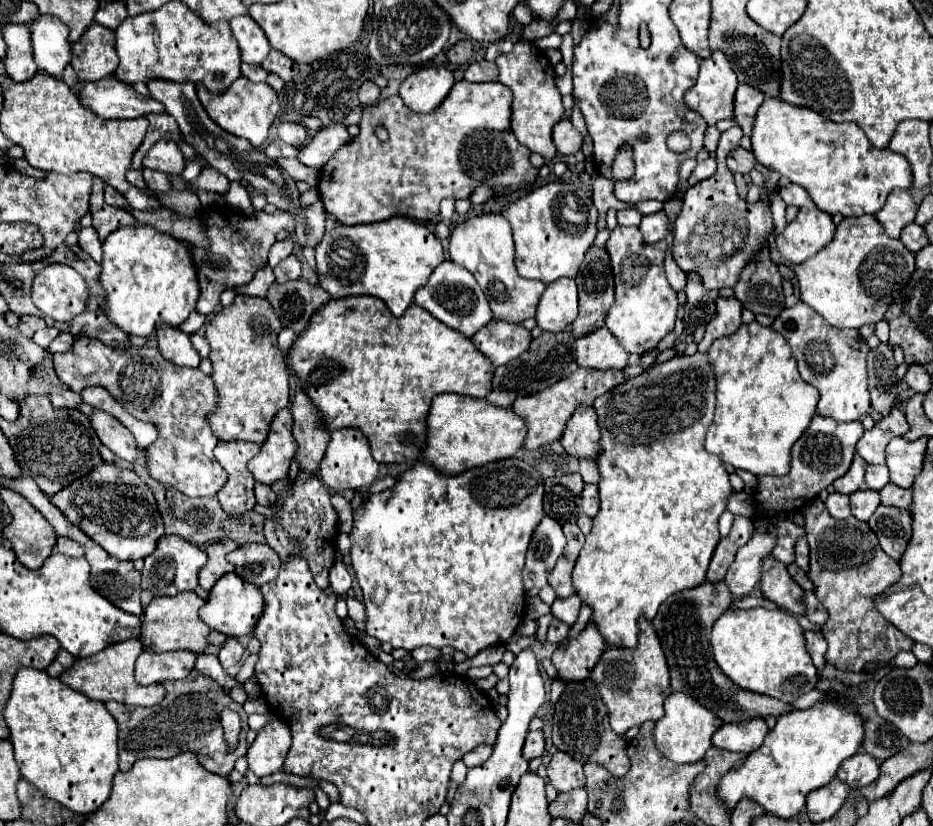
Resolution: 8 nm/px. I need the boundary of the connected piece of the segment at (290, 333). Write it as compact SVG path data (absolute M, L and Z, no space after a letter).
M287 327L283 328L278 335L278 346L279 349L287 354L290 346L296 339L296 334L292 329Z

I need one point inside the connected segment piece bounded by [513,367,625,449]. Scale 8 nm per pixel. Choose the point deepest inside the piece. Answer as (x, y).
(546, 414)

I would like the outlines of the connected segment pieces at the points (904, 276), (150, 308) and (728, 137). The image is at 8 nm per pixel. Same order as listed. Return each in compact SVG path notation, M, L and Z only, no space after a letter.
M861 215L861 219L843 219L837 225L833 241L805 263L793 267L793 271L799 279L803 303L813 307L833 327L859 329L861 325L873 325L883 319L889 303L893 303L897 297L897 291L901 291L901 287L905 287L913 275L915 255L907 251L899 239L889 239L889 235L885 235L883 227L877 223L875 215Z
M151 225L121 227L113 231L103 243L103 263L101 263L101 285L107 291L107 317L129 335L151 337L161 325L181 325L197 305L197 295L201 291L197 271L193 271L193 259L189 259L189 247L185 241L173 235L161 233Z
M735 123L729 131L721 133L721 141L719 141L719 149L717 149L717 161L719 167L715 171L713 177L689 187L689 191L685 193L683 199L683 207L679 211L679 217L675 221L675 243L673 243L673 257L675 263L687 273L687 271L697 271L703 279L703 285L707 289L721 289L721 287L733 287L745 267L745 263L749 263L755 257L757 249L763 249L767 245L767 239L773 231L773 217L771 217L771 199L769 195L773 191L767 191L767 199L759 199L757 203L745 203L735 189L735 179L733 173L727 169L725 165L725 157L729 151L739 147L739 141L743 137L741 127Z

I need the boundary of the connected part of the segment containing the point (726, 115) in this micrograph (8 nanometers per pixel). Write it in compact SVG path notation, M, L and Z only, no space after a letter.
M713 51L709 59L701 61L695 87L685 93L687 105L697 111L707 125L721 119L733 119L733 99L737 89L737 75L721 51Z

